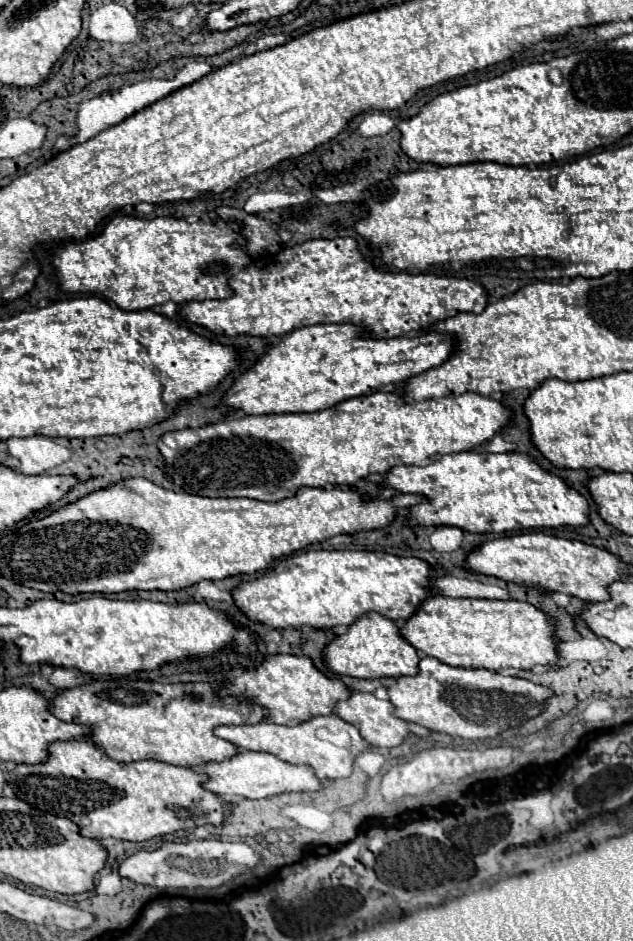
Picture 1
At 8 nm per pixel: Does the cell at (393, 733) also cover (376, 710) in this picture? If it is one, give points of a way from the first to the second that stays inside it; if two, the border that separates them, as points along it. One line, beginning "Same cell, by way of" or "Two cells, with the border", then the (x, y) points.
Same cell, by way of (377, 727)

